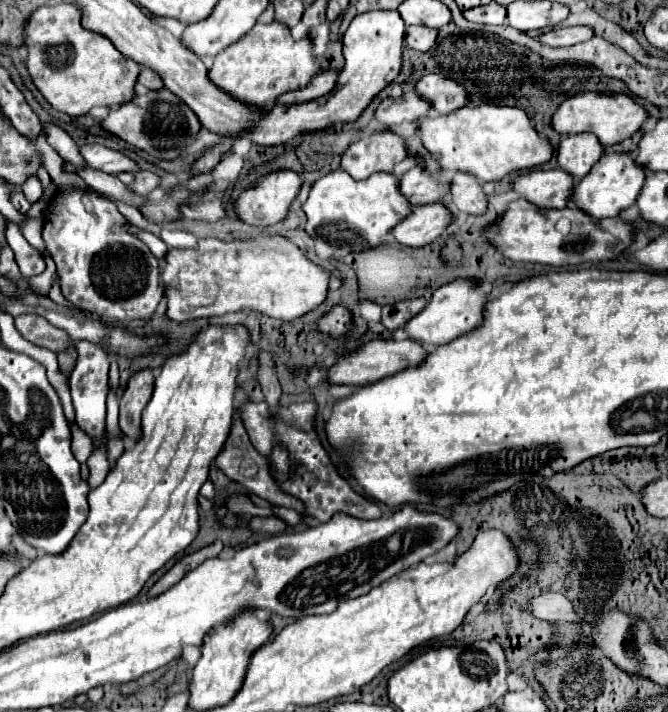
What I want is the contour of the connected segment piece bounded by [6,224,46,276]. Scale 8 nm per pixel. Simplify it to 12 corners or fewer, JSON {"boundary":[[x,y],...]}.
{"boundary":[[8,224],[6,240],[24,276],[46,270],[42,254],[26,242],[16,224]]}

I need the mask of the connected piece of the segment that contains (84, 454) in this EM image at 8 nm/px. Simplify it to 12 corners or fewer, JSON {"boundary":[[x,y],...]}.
{"boundary":[[78,426],[72,428],[72,452],[84,464],[92,456],[90,438]]}

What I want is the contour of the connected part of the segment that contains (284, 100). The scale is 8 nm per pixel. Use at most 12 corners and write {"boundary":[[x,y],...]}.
{"boundary":[[322,70],[308,86],[278,96],[280,104],[300,104],[328,94],[336,70]]}

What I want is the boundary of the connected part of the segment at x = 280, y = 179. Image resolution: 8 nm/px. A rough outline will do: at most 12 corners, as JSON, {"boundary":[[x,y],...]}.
{"boundary":[[290,170],[260,178],[240,194],[236,214],[248,224],[276,224],[296,198]]}

